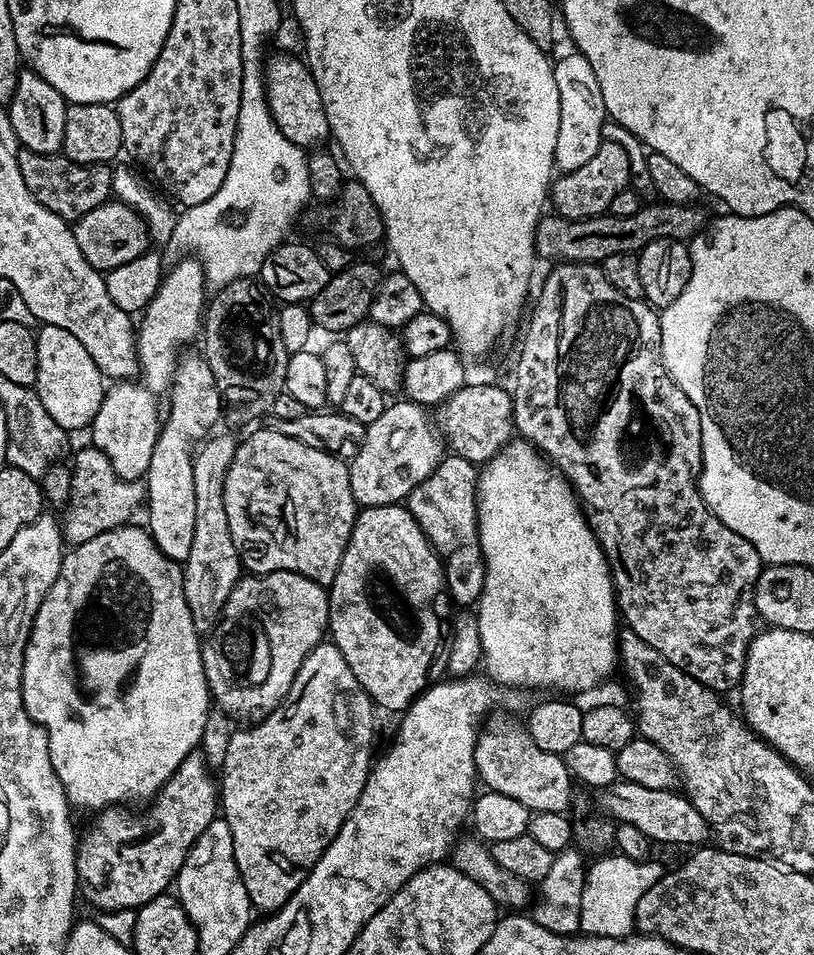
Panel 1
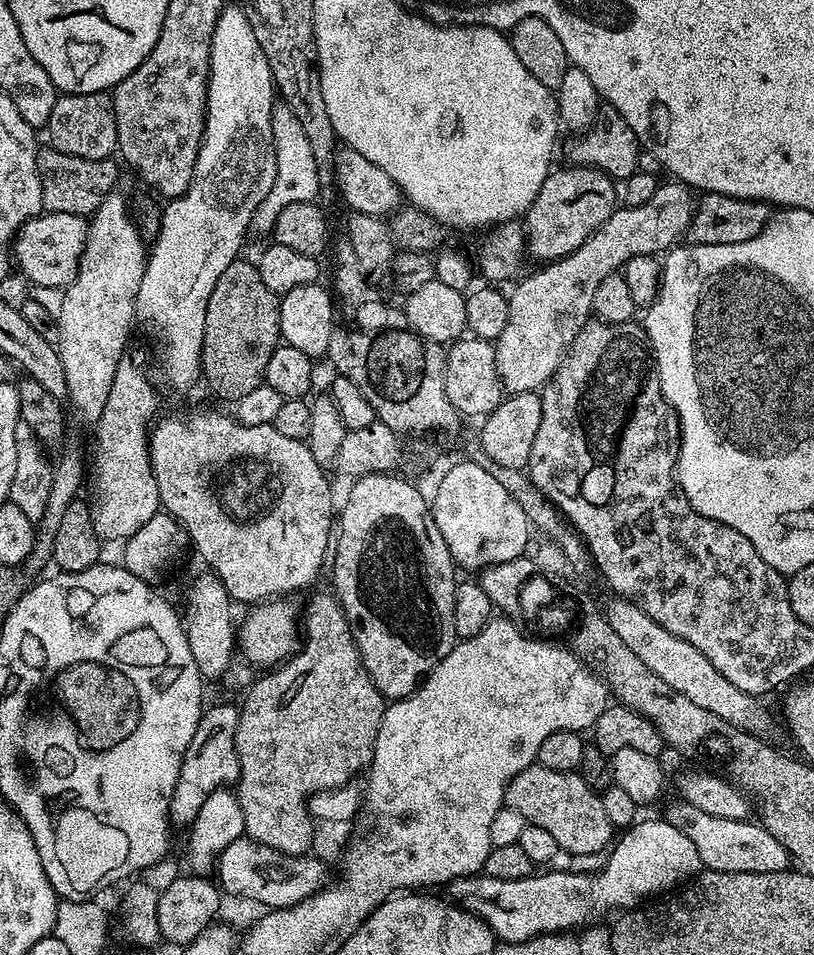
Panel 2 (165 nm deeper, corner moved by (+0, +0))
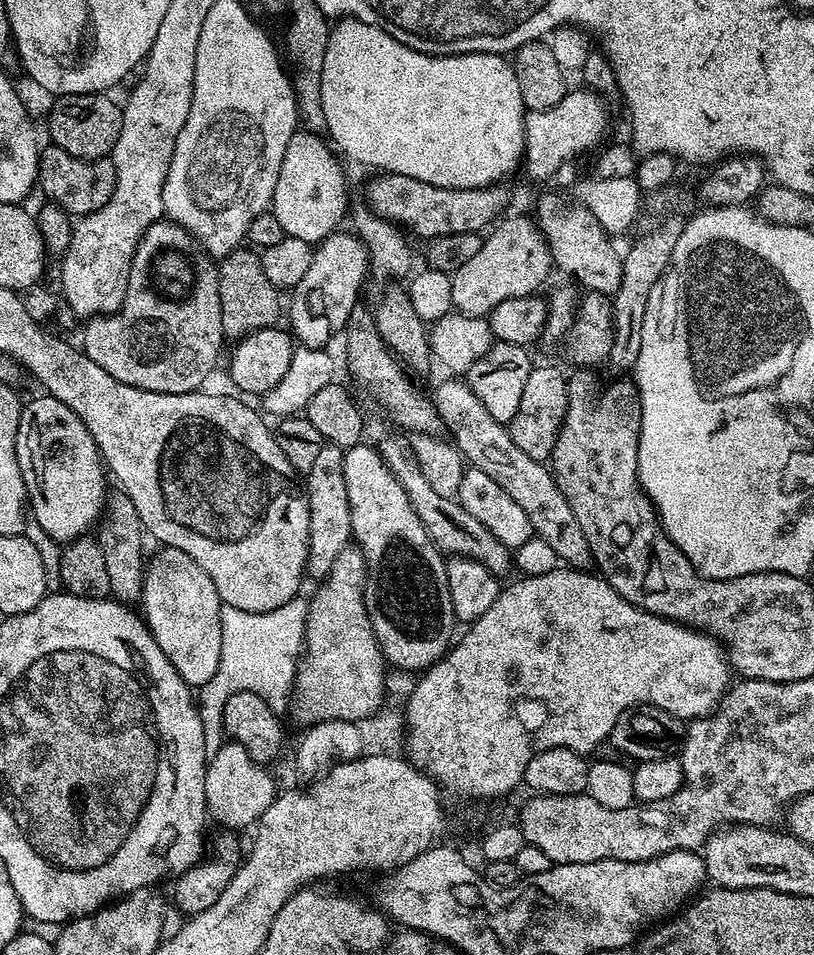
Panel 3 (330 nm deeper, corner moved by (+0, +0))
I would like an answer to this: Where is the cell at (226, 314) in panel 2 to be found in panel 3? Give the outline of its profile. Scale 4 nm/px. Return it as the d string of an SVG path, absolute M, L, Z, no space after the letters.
M241 246L219 261L222 326L227 339L239 340L259 328L273 327L282 314L282 292L266 278L259 255L251 247Z

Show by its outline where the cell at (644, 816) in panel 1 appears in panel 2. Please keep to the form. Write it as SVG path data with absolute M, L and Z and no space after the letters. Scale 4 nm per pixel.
M675 802L668 808L666 819L674 826L678 826L678 830L682 830L682 834L686 834L686 838L690 838L690 843L694 845L694 850L698 850L698 858L701 865L710 872L749 872L750 874L770 874L771 872L787 872L790 868L790 857L786 846L782 846L782 842L778 842L778 838L774 838L774 834L770 834L764 829L763 823L755 822L751 819L735 820L734 818L717 818L715 814L705 814L703 810L698 810L698 806L690 806L683 802Z

